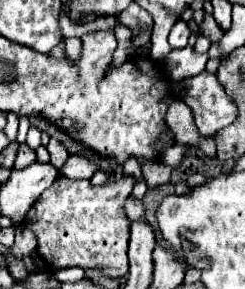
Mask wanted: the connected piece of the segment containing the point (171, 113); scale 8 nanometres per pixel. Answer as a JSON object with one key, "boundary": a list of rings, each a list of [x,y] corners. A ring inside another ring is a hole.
{"boundary":[[[175,99],[165,115],[165,121],[174,133],[179,145],[199,146],[208,157],[217,157],[212,136],[202,136],[195,125],[191,109],[180,99]]]}

